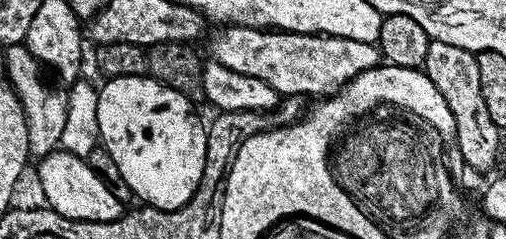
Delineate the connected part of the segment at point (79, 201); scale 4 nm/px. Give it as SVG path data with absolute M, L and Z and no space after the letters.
M54 151L40 158L37 164L37 181L41 184L44 204L76 221L114 221L123 216L123 203L107 191L107 183L91 171L88 160L64 151Z

